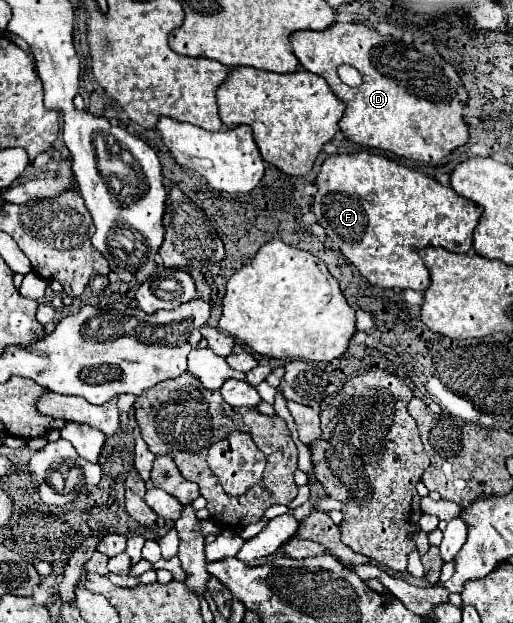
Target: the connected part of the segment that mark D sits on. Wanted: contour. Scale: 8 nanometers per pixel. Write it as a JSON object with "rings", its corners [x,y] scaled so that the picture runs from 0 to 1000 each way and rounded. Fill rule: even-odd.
{"rings":[[[647,37],[632,50],[573,50],[573,56],[565,59],[565,72],[585,104],[596,114],[632,124],[643,143],[674,169],[659,201],[663,210],[682,226],[713,236],[764,242],[776,252],[811,255],[827,262],[842,262],[842,258],[850,262],[862,252],[869,252],[881,239],[912,226],[912,204],[901,191],[901,175],[908,169],[912,152],[885,108],[854,88],[842,69],[791,72],[784,66],[768,66],[764,59],[745,59],[733,47],[721,47],[706,37]],[[667,101],[682,101],[690,111],[706,117],[702,140],[678,140],[659,127],[655,108]]]}

